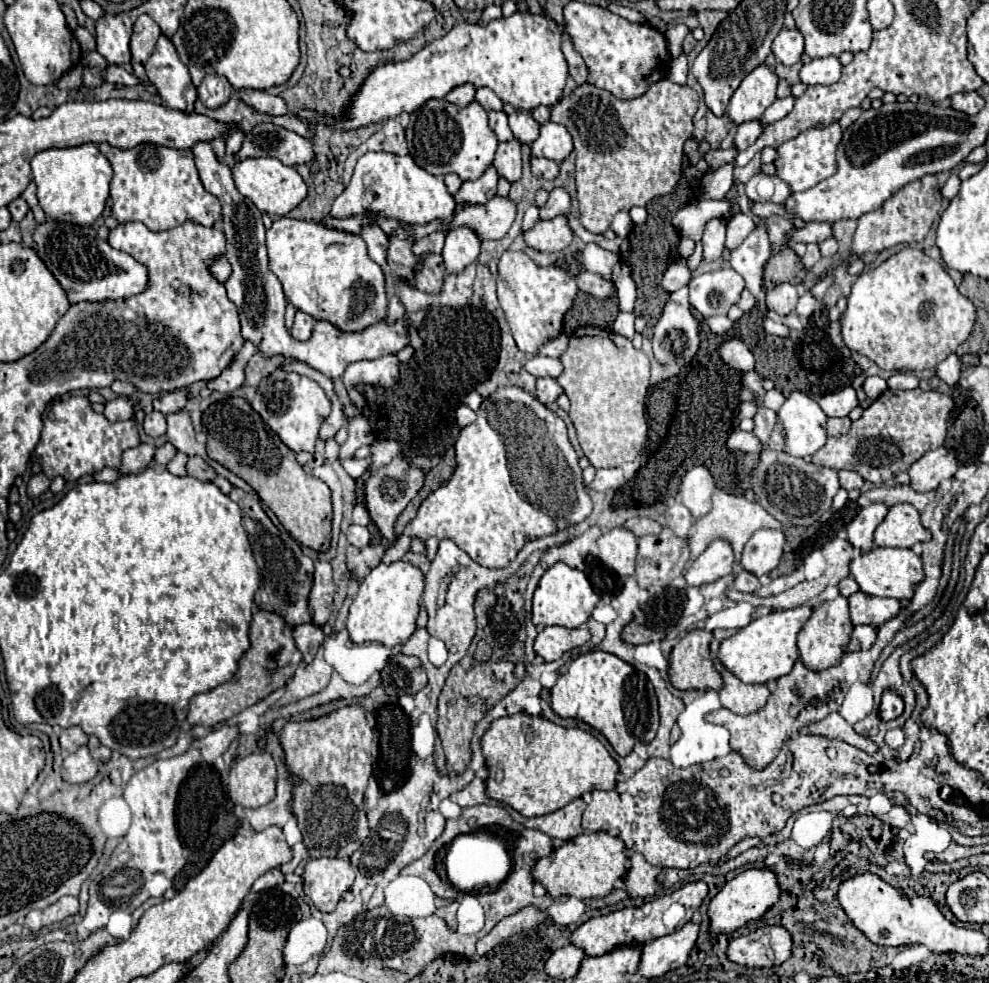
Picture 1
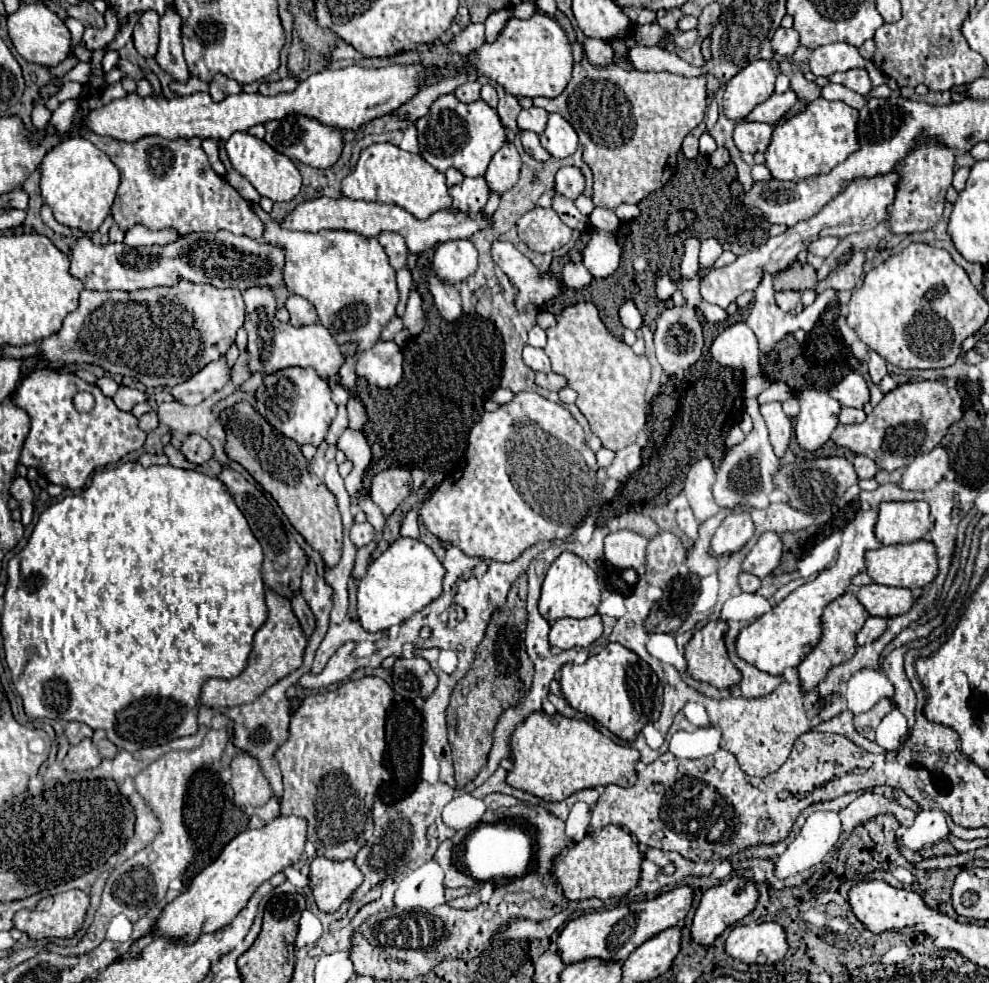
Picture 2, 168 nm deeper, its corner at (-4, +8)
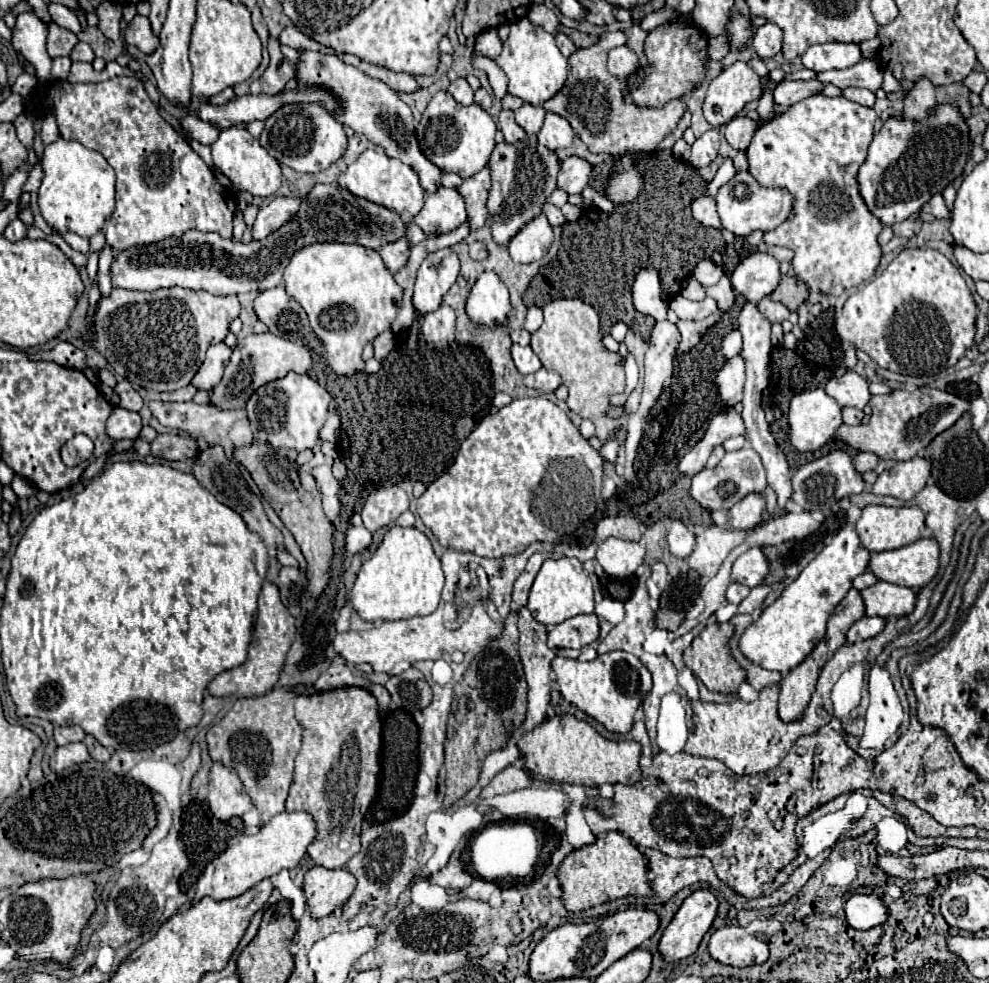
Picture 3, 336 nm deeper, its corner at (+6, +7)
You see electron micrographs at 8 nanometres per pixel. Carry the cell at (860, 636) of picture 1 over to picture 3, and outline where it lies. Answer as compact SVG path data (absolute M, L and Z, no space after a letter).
M861 617L857 623L851 625L851 629L847 631L847 641L849 643L857 643L857 641L865 641L871 639L875 635L879 635L885 629L885 619L883 617Z

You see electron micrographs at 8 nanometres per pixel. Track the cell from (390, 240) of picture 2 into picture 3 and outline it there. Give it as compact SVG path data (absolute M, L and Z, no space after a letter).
M395 241L395 243L389 243L389 245L383 245L379 255L383 259L383 263L387 265L387 269L391 273L397 273L405 267L407 259L409 259L409 253L411 253L411 245L407 245L407 241Z

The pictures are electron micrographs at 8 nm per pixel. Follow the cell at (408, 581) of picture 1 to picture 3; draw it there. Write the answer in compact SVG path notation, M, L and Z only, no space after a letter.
M417 527L387 529L375 555L361 565L357 581L351 591L355 611L367 619L407 619L413 615L429 615L437 609L445 577L439 557L433 553L431 541Z

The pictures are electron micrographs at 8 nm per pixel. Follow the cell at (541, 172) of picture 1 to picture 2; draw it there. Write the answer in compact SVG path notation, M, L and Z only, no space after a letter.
M521 132L521 142L523 142L523 150L531 154L535 160L545 162L551 158L549 152L539 144L539 136L535 132Z

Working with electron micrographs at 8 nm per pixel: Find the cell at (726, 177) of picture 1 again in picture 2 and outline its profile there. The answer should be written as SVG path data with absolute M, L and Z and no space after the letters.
M739 122L735 128L735 146L741 152L765 152L769 148L769 140L773 134L773 126L759 122Z

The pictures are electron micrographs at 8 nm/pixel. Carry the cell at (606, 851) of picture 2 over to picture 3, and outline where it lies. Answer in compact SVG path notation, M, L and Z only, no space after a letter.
M609 831L607 835L599 835L593 845L575 849L559 867L557 879L563 889L563 905L567 911L573 911L573 913L579 913L627 895L635 895L635 897L655 895L647 879L645 855L619 831Z

